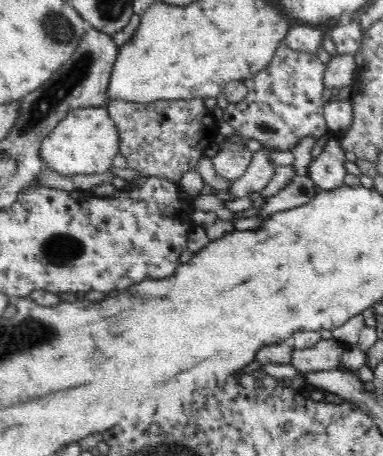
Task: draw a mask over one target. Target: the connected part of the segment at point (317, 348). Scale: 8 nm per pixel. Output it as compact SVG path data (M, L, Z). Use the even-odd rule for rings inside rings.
M320 339L313 347L297 350L291 355L291 364L297 372L329 371L342 367L342 353L348 348L335 339Z

